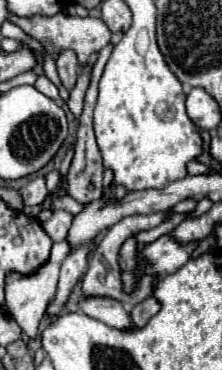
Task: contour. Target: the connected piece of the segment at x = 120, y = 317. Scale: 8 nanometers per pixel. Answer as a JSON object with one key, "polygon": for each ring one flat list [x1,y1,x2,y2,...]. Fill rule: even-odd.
{"polygon":[[82,298,80,308,84,314,112,326,118,330,132,330,130,328,130,312,124,308,122,302,112,298]]}

